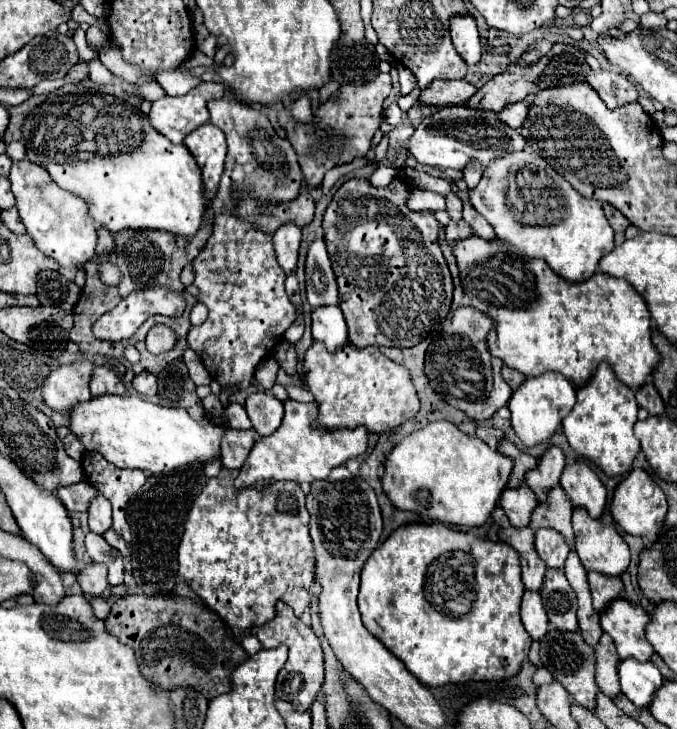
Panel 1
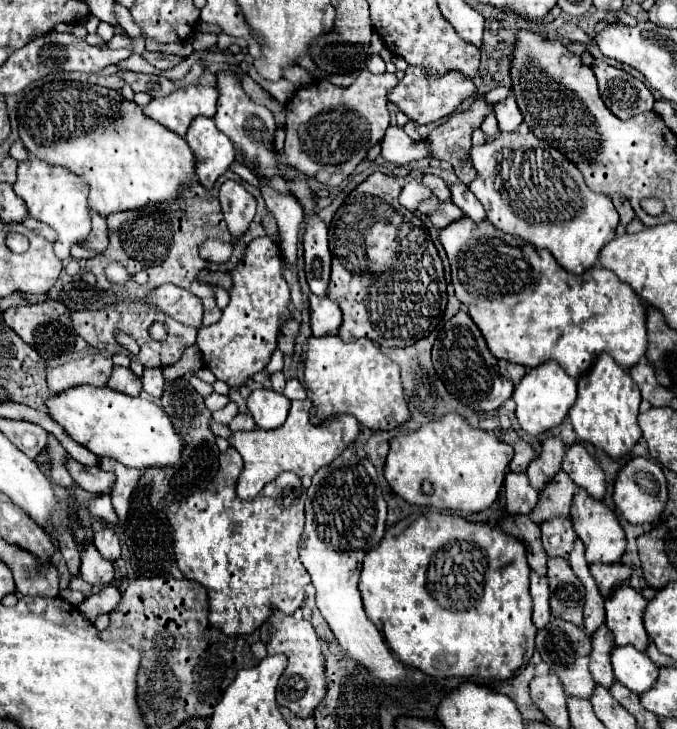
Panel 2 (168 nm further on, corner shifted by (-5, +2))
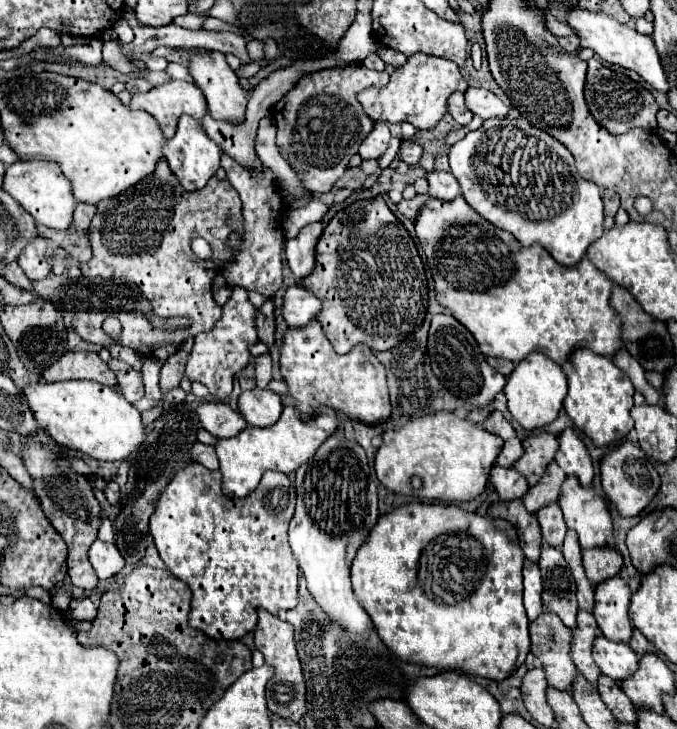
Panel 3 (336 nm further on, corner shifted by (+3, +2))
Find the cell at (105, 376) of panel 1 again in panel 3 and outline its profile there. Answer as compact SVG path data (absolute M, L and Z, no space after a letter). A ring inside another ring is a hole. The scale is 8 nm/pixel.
M112 358L108 362L108 366L116 374L116 378L118 378L118 390L122 392L122 396L126 396L130 404L138 402L144 396L144 390L142 390L142 374L136 372L126 362L118 360L118 358Z

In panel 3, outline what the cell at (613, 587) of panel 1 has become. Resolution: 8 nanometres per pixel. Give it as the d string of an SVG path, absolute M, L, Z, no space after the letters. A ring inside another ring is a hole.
M610 546L604 548L590 548L582 552L582 560L584 560L584 568L586 568L586 576L588 580L596 586L600 582L604 582L606 578L612 578L620 572L622 568L622 554Z

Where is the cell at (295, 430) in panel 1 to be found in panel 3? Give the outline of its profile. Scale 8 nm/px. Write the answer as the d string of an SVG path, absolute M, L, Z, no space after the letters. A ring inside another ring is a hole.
M284 406L284 412L280 420L270 428L254 428L248 426L242 430L242 434L236 434L226 440L216 442L216 454L220 460L220 472L222 472L222 492L228 496L244 498L256 486L260 484L260 478L268 470L276 472L294 472L300 464L306 462L306 458L314 456L314 450L320 448L320 444L338 428L338 416L330 408L322 408L318 414L314 414L308 422L302 422L294 406Z

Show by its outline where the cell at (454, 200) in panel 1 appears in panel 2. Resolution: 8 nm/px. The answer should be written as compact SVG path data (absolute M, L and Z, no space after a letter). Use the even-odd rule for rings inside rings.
M424 174L424 184L432 188L432 192L436 194L436 198L440 200L452 200L452 194L450 194L450 188L448 184L440 178L440 176L432 176L432 174Z

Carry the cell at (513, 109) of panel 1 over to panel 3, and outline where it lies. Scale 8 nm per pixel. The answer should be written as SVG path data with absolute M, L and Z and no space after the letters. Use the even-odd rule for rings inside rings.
M468 88L464 92L466 98L466 108L480 116L480 118L504 118L508 114L508 106L504 106L504 102L490 90L484 88Z

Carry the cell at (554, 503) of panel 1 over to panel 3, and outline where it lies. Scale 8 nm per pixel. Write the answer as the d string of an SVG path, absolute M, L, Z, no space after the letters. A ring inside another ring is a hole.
M552 460L552 462L548 464L544 476L538 480L538 484L530 486L528 492L524 494L522 502L524 502L526 510L528 510L528 512L538 512L542 506L556 502L564 478L566 478L564 470Z

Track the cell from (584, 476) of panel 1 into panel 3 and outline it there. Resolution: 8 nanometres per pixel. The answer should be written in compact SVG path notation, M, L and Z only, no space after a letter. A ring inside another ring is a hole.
M566 428L558 436L558 442L560 442L560 448L556 452L558 466L566 474L578 476L582 486L590 486L594 470L592 470L592 460L590 460L590 454L588 454L584 442L578 438L578 434L572 428Z

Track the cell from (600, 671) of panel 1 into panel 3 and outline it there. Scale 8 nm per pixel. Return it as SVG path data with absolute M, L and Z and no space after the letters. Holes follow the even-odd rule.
M580 610L578 612L578 626L572 630L572 646L570 646L570 656L576 664L576 668L584 674L588 682L596 686L600 668L592 662L592 642L600 634L598 624L592 616L592 612Z

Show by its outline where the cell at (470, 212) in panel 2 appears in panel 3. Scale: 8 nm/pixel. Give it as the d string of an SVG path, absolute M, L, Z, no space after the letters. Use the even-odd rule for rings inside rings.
M428 172L426 174L426 180L428 180L428 194L430 196L436 196L436 198L442 198L442 200L454 200L458 194L460 194L460 186L454 178L452 172Z

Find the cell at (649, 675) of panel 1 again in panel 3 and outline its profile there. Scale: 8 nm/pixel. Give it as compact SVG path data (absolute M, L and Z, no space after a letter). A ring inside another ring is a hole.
M602 634L594 640L592 654L602 674L610 676L612 680L624 680L638 670L638 656L634 650L624 642L606 640Z

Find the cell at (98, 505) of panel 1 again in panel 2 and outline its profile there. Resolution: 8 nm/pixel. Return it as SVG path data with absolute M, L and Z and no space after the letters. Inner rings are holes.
M108 524L102 530L94 532L94 546L98 548L98 552L104 558L108 558L112 562L120 558L120 540L118 540L114 528L108 526Z

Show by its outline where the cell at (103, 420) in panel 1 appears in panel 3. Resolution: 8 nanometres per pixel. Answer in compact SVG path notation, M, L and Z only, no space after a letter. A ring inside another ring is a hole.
M64 380L64 382L54 382L54 384L36 382L24 388L24 396L34 410L34 418L38 426L42 426L46 434L50 434L60 446L88 454L90 458L112 460L112 462L128 460L128 456L134 454L140 448L140 444L146 440L146 430L144 430L140 412L118 390L96 384L92 380Z

